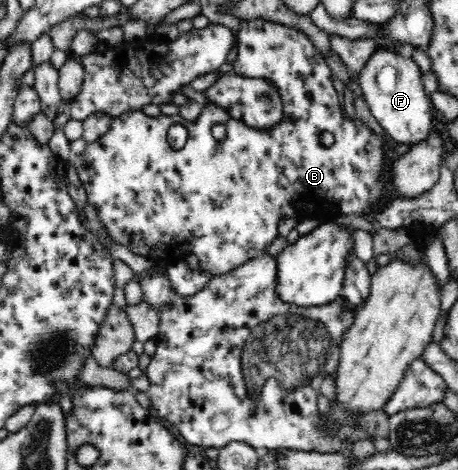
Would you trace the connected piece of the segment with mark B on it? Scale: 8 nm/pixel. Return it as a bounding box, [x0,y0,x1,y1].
[69,19,390,276]

